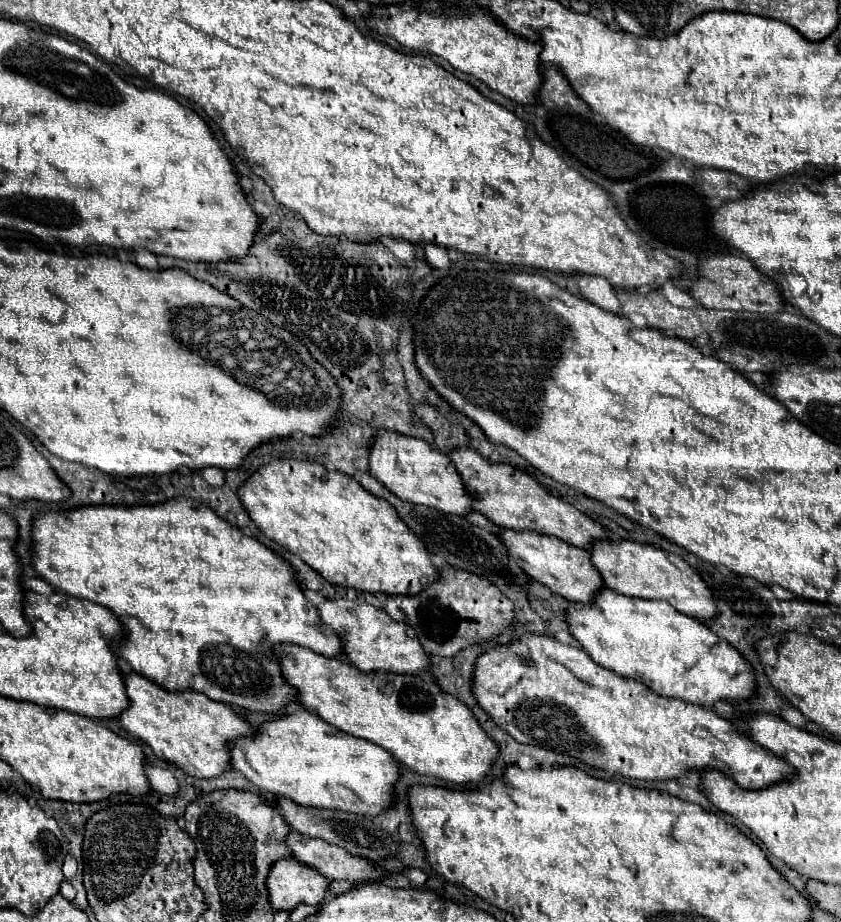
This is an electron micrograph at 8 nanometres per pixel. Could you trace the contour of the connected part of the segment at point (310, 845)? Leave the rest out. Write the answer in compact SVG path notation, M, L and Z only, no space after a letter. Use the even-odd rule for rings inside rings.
M290 833L286 837L286 845L292 851L292 857L328 879L346 879L350 883L356 881L374 881L382 875L380 869L374 869L366 859L354 857L346 853L346 849L330 845L320 839L310 839L300 833Z

